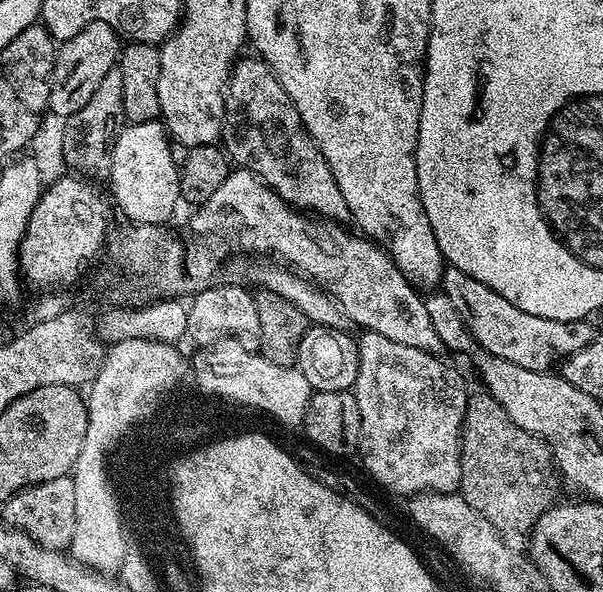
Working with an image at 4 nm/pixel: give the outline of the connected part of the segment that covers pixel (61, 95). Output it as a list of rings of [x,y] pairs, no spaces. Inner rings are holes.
[[[92,22],[84,26],[75,36],[56,47],[57,58],[53,62],[53,79],[49,81],[49,109],[58,120],[71,117],[87,100],[91,100],[95,88],[99,88],[103,76],[115,69],[119,62],[119,51],[123,42],[119,35],[113,31],[111,24]]]

